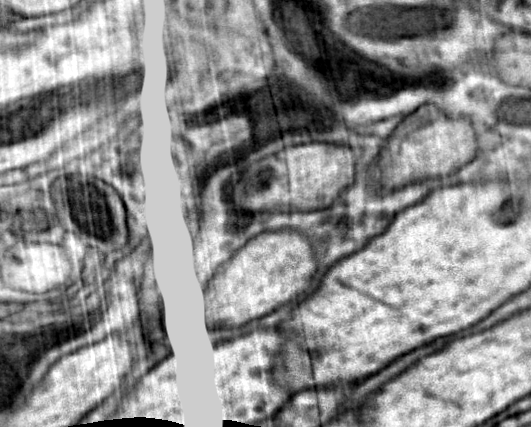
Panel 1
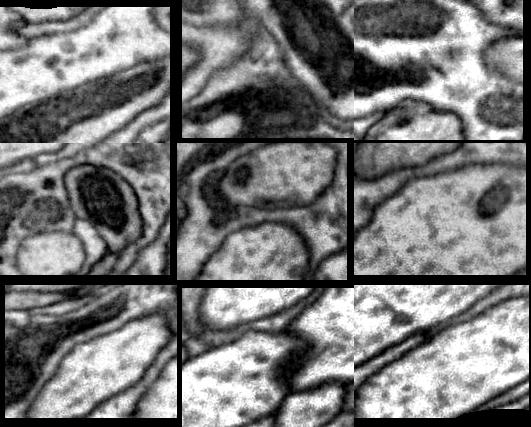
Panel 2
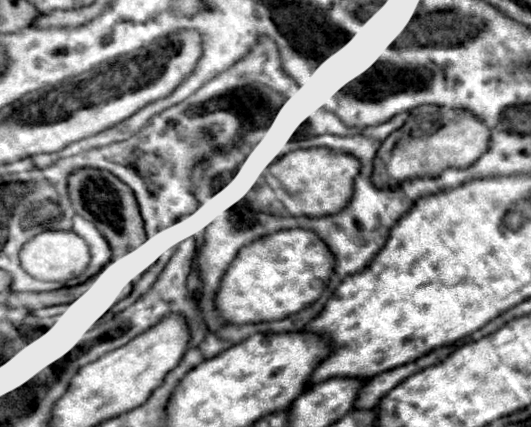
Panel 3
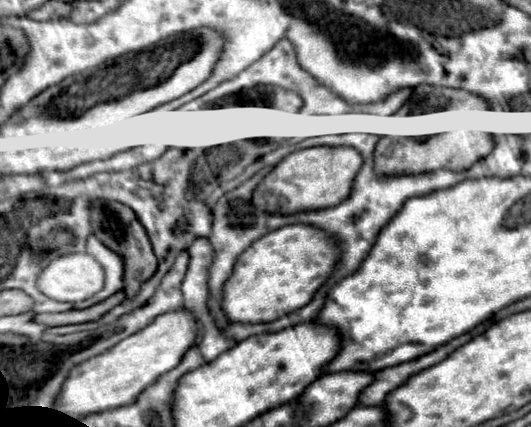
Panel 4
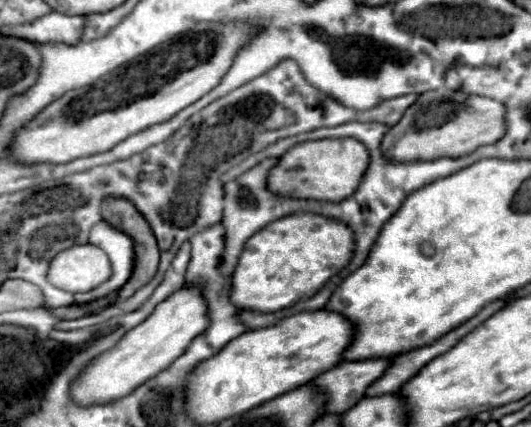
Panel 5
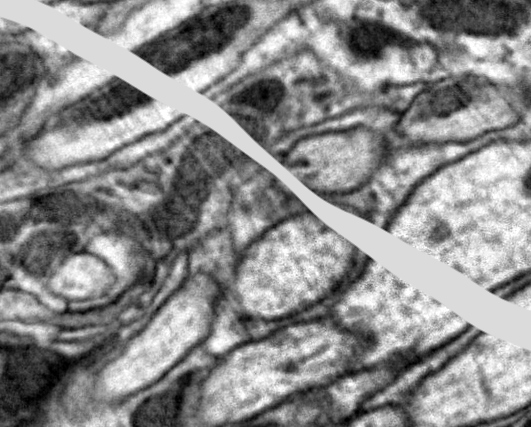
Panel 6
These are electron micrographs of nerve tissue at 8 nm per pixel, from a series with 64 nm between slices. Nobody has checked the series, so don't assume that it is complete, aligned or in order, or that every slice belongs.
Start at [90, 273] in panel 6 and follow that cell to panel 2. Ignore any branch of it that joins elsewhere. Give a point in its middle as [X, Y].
[46, 257]

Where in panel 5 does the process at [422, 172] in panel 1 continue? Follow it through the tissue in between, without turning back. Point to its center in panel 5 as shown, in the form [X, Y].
[443, 124]

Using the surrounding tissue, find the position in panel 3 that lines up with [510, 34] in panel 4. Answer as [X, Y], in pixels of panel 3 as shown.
[516, 43]

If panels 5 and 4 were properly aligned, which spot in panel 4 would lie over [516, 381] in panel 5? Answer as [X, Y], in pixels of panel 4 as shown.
[516, 390]

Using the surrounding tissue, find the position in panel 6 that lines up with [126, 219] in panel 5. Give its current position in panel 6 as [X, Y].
[122, 226]

